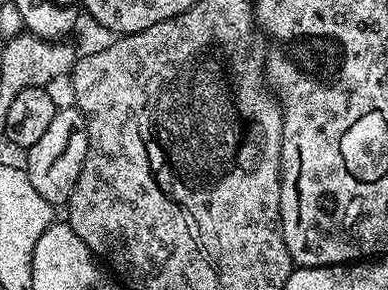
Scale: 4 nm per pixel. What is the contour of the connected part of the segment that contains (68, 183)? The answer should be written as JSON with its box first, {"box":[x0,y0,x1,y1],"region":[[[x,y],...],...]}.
{"box":[26,106,88,206],"region":[[[75,106],[61,107],[54,114],[54,122],[50,122],[46,134],[34,142],[32,148],[27,149],[28,164],[26,171],[34,190],[46,198],[54,206],[67,205],[72,196],[74,186],[78,182],[78,174],[82,174],[82,166],[86,162],[88,149],[88,123],[80,109]]]}

